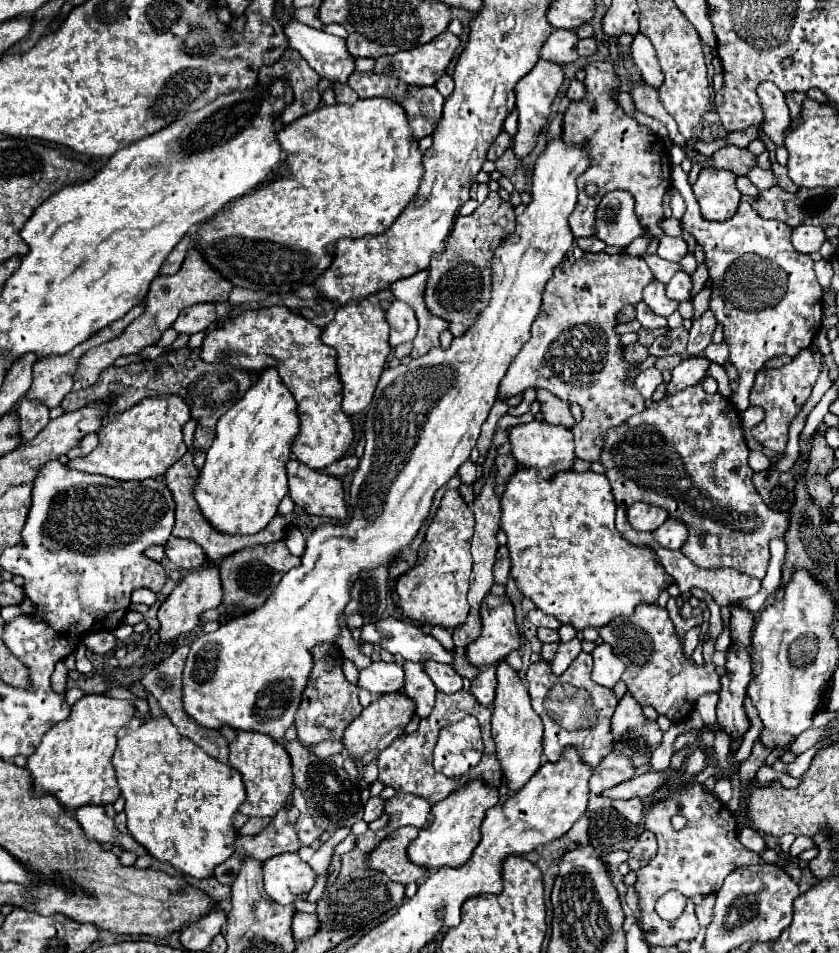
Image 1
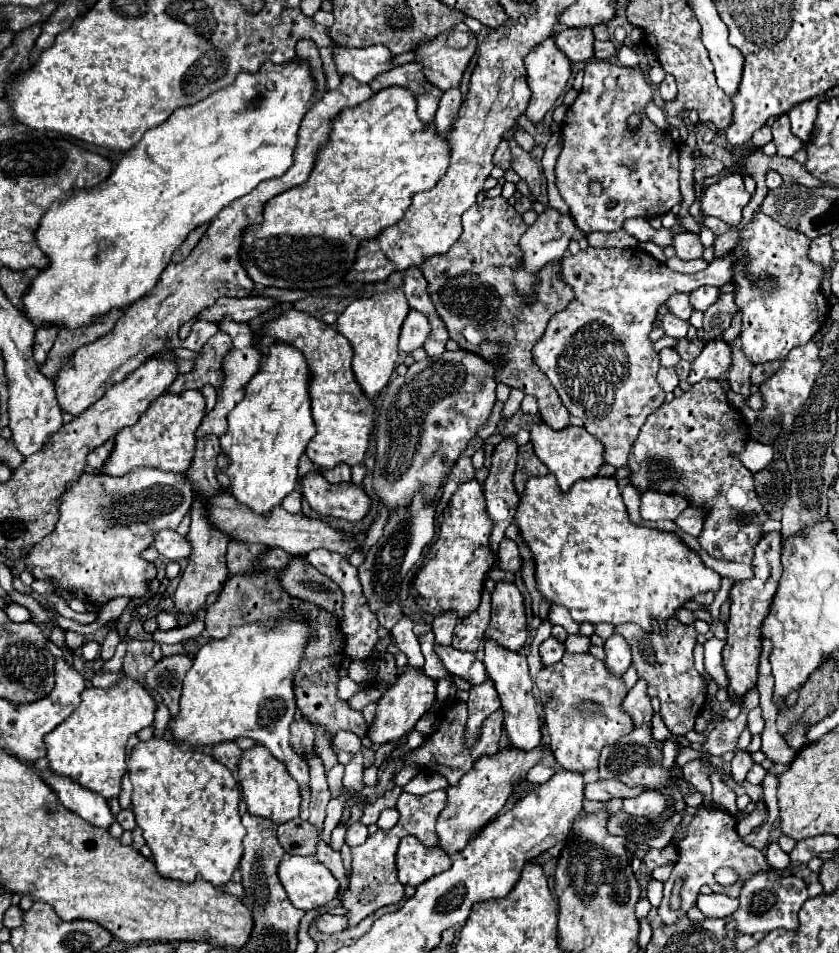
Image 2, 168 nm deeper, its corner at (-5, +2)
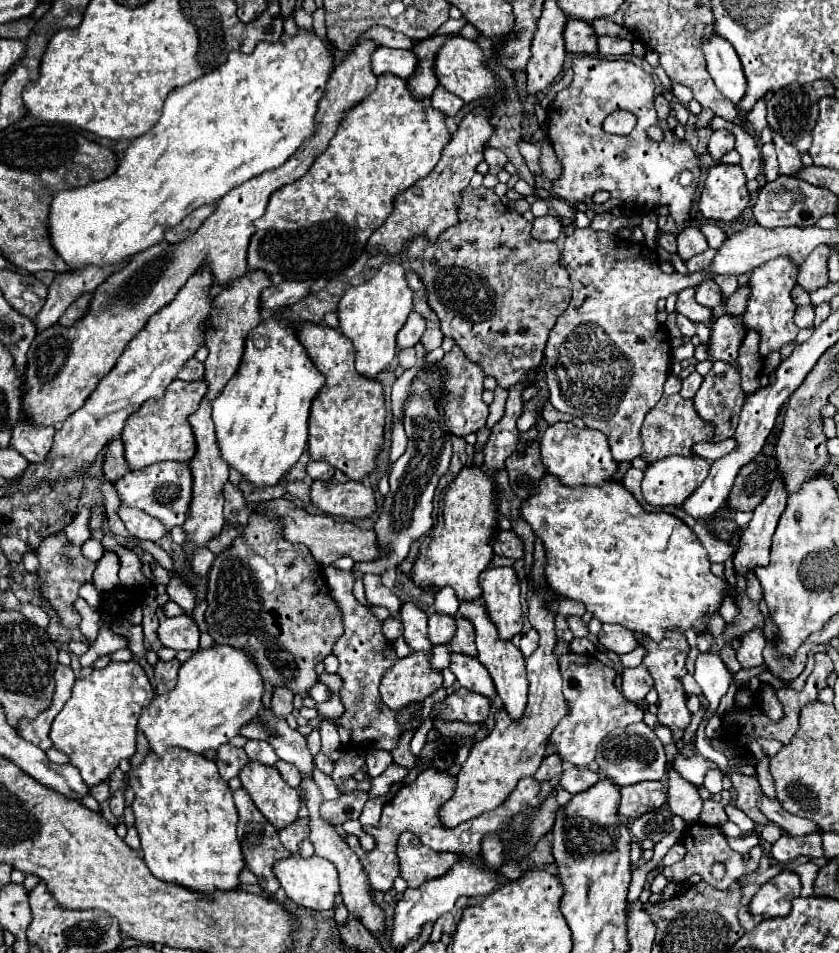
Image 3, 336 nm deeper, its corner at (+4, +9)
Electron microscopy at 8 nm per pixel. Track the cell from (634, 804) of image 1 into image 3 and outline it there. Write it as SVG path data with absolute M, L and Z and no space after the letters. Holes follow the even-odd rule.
M644 781L638 785L630 785L626 789L620 789L620 813L626 817L640 817L642 813L648 813L652 809L658 809L666 801L664 785L660 781Z

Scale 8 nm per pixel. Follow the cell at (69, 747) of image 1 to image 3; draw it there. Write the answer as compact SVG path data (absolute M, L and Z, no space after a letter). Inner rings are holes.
M112 661L104 669L96 669L88 677L76 679L74 689L72 689L72 697L66 701L62 711L52 721L50 739L52 739L54 747L60 753L64 753L74 767L80 769L80 775L88 787L102 783L118 767L120 759L134 755L134 751L136 751L136 725L138 725L142 709L149 703L148 693L150 691L152 691L152 687L144 669L134 661L128 661L128 663L114 663Z

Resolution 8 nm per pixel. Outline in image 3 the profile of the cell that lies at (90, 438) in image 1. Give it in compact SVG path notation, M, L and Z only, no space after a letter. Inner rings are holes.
M112 439L106 443L104 447L104 463L102 463L102 473L108 481L118 479L120 475L128 473L130 469L124 463L124 447L122 447L122 439Z

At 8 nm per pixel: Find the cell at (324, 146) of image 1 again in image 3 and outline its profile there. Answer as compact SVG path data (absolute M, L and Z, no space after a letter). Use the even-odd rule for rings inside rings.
M392 73L380 75L376 91L344 115L328 149L312 163L308 173L272 193L266 215L254 221L256 233L250 237L248 245L248 269L280 273L290 281L340 277L362 255L374 229L392 213L394 197L436 167L444 145L450 141L444 119L446 117L432 109L428 99L414 99L404 79Z

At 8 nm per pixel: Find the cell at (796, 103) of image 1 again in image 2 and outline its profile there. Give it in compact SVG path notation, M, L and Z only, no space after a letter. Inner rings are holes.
M813 98L813 100L805 100L803 104L797 104L795 108L791 108L787 112L789 120L791 120L791 132L805 144L807 140L811 140L811 132L813 132L813 124L815 124L815 116L817 116L817 104L821 102L821 98Z

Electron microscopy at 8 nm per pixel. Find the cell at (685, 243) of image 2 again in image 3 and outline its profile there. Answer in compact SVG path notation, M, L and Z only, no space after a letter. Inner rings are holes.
M684 227L678 233L676 241L678 241L678 255L684 261L690 259L690 257L694 257L694 255L698 255L698 253L702 253L708 247L706 237L700 233L698 227Z

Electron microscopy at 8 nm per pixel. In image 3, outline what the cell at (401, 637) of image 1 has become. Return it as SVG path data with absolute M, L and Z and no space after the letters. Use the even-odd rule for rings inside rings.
M450 653L450 667L448 667L458 683L470 691L478 691L482 695L486 695L488 699L494 699L494 685L490 681L490 675L486 671L486 667L476 659L476 657L468 657L462 653Z

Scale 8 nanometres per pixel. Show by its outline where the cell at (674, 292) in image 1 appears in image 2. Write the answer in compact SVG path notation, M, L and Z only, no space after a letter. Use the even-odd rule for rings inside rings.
M703 286L703 288L695 290L695 292L691 292L691 294L689 294L689 298L691 298L693 308L703 312L703 310L707 310L711 304L715 304L715 300L719 298L719 288L713 288L713 286Z

